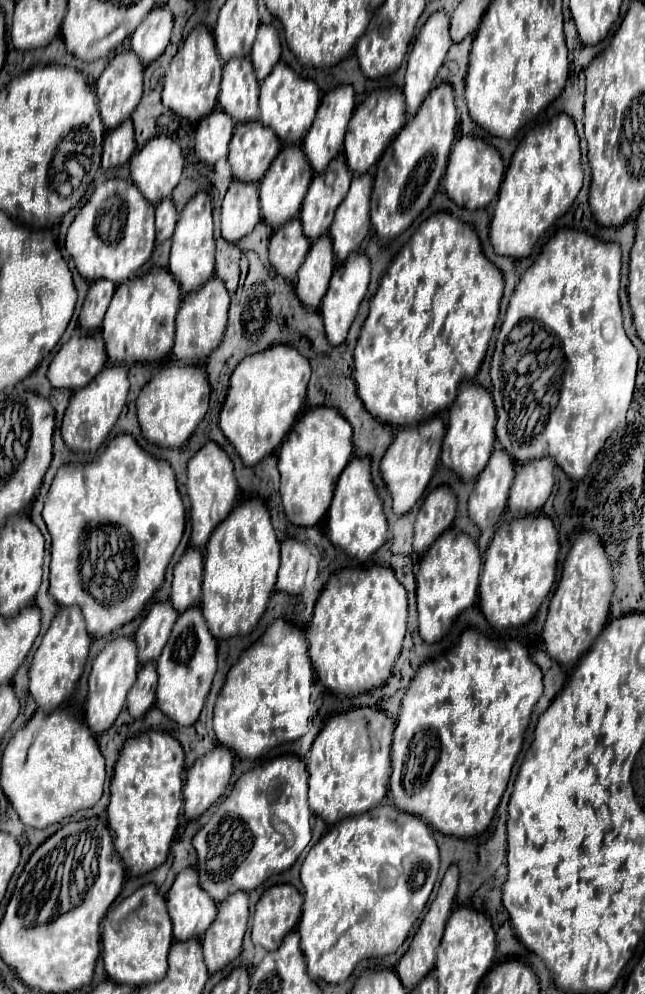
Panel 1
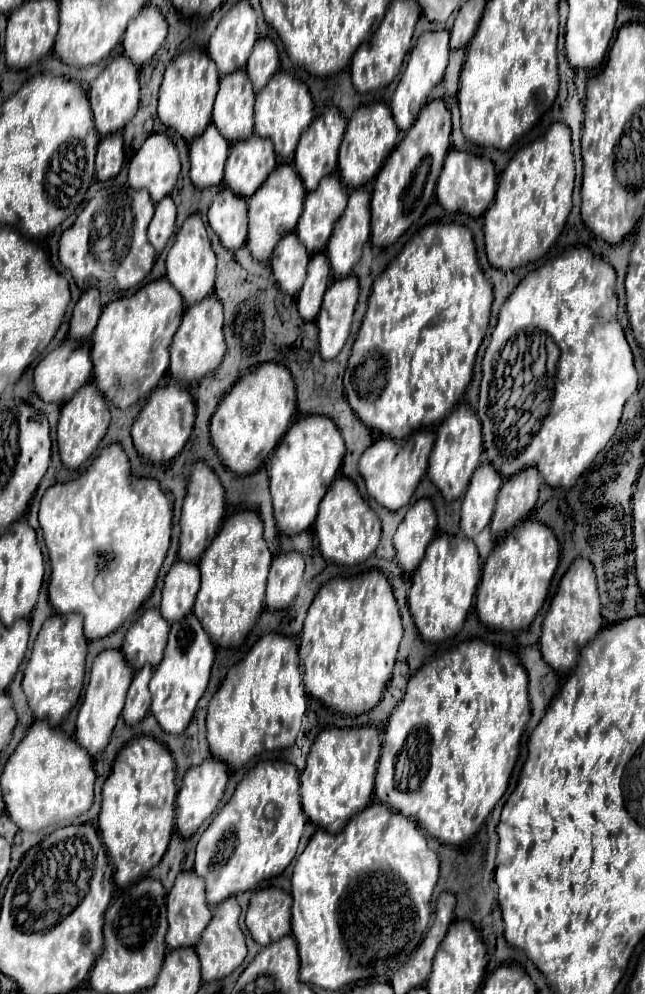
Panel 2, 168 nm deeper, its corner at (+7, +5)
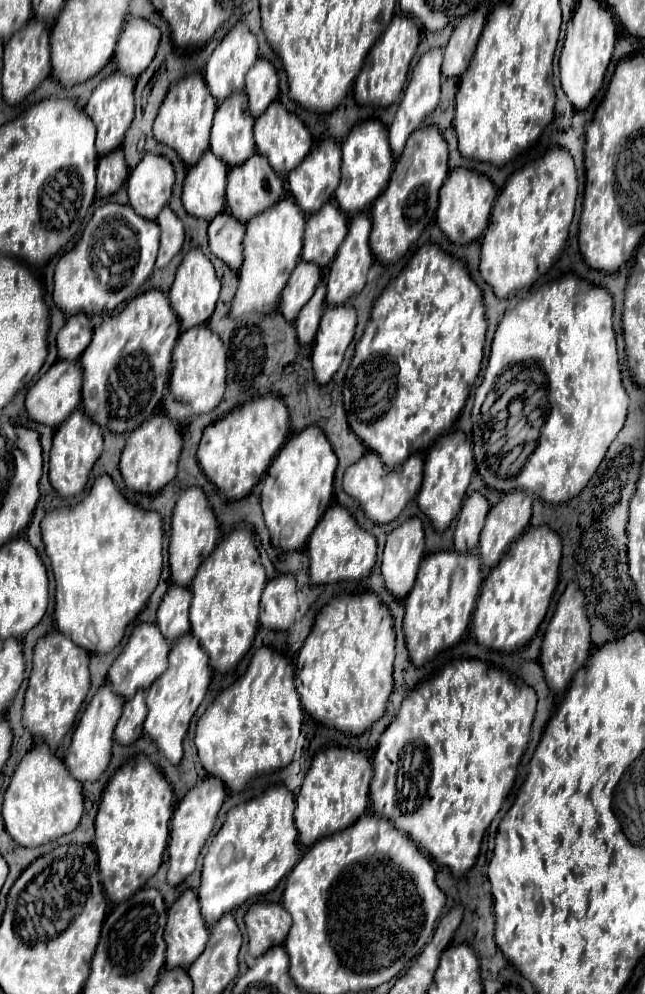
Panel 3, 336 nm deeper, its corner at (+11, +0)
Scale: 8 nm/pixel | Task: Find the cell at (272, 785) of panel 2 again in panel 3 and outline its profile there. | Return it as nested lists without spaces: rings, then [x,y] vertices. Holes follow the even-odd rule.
[[[275,785],[261,797],[227,813],[227,821],[215,835],[203,861],[199,901],[207,925],[213,925],[229,911],[235,911],[247,899],[273,891],[277,883],[295,867],[299,849],[293,811],[293,793],[287,791],[285,785]]]

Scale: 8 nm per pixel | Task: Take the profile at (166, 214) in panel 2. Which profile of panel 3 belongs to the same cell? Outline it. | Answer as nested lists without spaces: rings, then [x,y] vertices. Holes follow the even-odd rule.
[[[163,207],[163,211],[157,217],[157,225],[161,229],[161,245],[159,245],[159,257],[155,267],[163,269],[181,251],[185,243],[185,229],[181,219],[175,217],[175,213],[171,213],[169,207]]]

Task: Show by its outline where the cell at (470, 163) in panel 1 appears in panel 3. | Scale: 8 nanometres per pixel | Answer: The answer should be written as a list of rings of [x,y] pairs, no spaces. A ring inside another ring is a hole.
[[[455,169],[447,177],[447,181],[441,189],[441,195],[439,195],[437,225],[441,227],[441,231],[445,233],[445,237],[451,243],[455,243],[455,245],[473,243],[485,233],[495,199],[497,199],[497,191],[487,177],[483,177],[475,171],[469,171],[469,169]]]

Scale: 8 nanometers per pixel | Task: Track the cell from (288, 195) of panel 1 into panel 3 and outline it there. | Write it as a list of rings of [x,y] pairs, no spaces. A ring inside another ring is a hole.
[[[283,197],[271,209],[265,209],[247,223],[247,233],[243,239],[243,265],[237,271],[239,289],[231,301],[231,317],[245,313],[267,315],[279,307],[281,293],[301,257],[303,229],[305,213],[295,205],[291,197]]]

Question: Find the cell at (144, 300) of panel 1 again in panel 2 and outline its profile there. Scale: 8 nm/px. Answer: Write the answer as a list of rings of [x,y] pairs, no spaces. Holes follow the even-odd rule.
[[[153,280],[129,298],[111,300],[91,336],[93,378],[99,390],[117,408],[145,400],[169,366],[169,344],[179,328],[185,304],[179,292],[165,280]]]

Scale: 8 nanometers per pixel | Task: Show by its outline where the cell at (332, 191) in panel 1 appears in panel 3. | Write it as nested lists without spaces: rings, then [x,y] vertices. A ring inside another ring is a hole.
[[[327,203],[319,213],[313,213],[305,225],[305,245],[301,259],[319,267],[327,267],[347,237],[347,215],[335,205]]]

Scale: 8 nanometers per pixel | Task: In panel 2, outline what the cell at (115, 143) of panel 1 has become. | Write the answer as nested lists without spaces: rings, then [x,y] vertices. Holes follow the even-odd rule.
[[[119,132],[115,136],[103,136],[97,148],[97,178],[109,180],[117,176],[123,166],[123,160],[123,136]]]

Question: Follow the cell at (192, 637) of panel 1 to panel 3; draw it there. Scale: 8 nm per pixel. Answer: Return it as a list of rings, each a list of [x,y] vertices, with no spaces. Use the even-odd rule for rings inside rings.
[[[187,633],[179,637],[169,653],[169,669],[151,685],[147,691],[147,719],[145,733],[157,743],[157,749],[165,755],[171,765],[179,765],[183,757],[183,739],[187,735],[189,723],[197,707],[201,705],[211,681],[209,657],[203,653],[199,641]]]

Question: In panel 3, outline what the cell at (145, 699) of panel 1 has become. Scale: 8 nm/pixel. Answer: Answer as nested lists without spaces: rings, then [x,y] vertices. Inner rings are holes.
[[[139,691],[133,699],[125,701],[123,715],[115,727],[115,741],[121,745],[131,745],[143,735],[143,721],[147,715],[145,691]]]

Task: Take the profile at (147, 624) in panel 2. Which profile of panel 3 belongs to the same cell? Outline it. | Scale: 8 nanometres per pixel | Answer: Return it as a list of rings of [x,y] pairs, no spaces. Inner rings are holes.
[[[141,623],[133,629],[125,649],[119,653],[119,657],[113,661],[107,673],[107,681],[111,683],[113,691],[121,695],[123,699],[131,699],[139,689],[149,689],[151,681],[157,681],[163,675],[163,669],[167,669],[167,653],[169,653],[169,641],[159,633],[159,627],[155,623]]]

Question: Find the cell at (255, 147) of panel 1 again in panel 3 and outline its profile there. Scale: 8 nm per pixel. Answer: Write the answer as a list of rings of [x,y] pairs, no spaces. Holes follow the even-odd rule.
[[[253,155],[243,165],[229,169],[229,175],[227,175],[227,209],[233,217],[237,217],[237,221],[247,223],[251,217],[255,217],[255,213],[261,213],[263,209],[269,209],[271,205],[275,205],[275,201],[279,201],[283,195],[285,195],[283,179],[271,169],[271,165],[267,163],[267,159],[263,155]]]

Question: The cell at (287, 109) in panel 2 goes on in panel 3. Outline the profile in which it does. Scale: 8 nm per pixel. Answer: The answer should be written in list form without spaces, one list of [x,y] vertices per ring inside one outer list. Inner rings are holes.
[[[279,101],[271,103],[271,109],[267,109],[267,113],[263,113],[263,117],[259,117],[255,121],[255,145],[257,145],[257,153],[267,157],[267,161],[271,161],[271,167],[285,177],[291,169],[295,169],[311,151],[313,141],[311,141],[311,133],[309,129],[303,125],[303,121],[295,115],[291,115]]]

